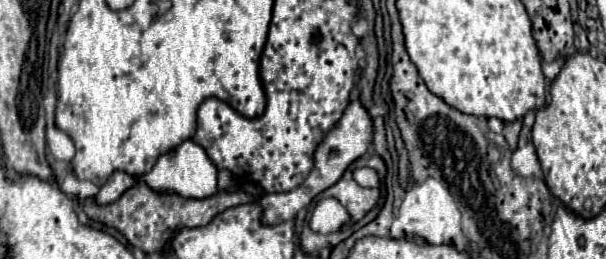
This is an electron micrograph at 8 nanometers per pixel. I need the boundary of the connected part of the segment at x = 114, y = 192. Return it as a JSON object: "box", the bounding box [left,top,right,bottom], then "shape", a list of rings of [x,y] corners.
{"box":[95,172,137,204],"shape":[[[115,172],[115,174],[111,174],[111,178],[107,180],[107,184],[101,186],[101,190],[99,190],[99,194],[97,194],[95,198],[97,198],[99,204],[111,204],[111,202],[119,200],[121,194],[123,194],[125,190],[129,190],[135,182],[137,182],[135,176],[123,174],[123,172]]]}

